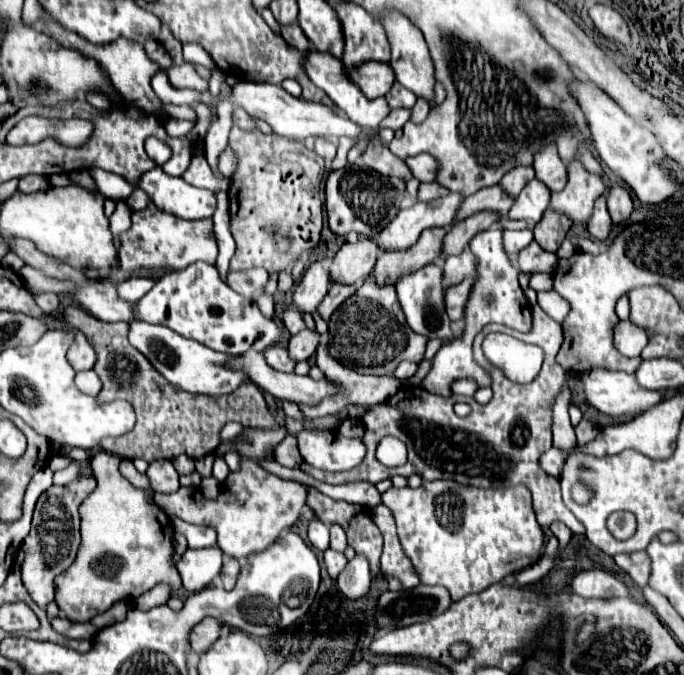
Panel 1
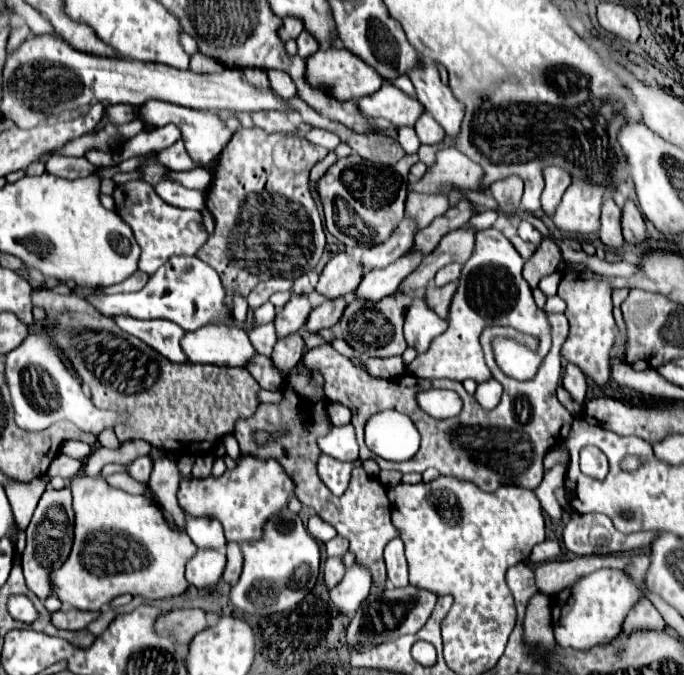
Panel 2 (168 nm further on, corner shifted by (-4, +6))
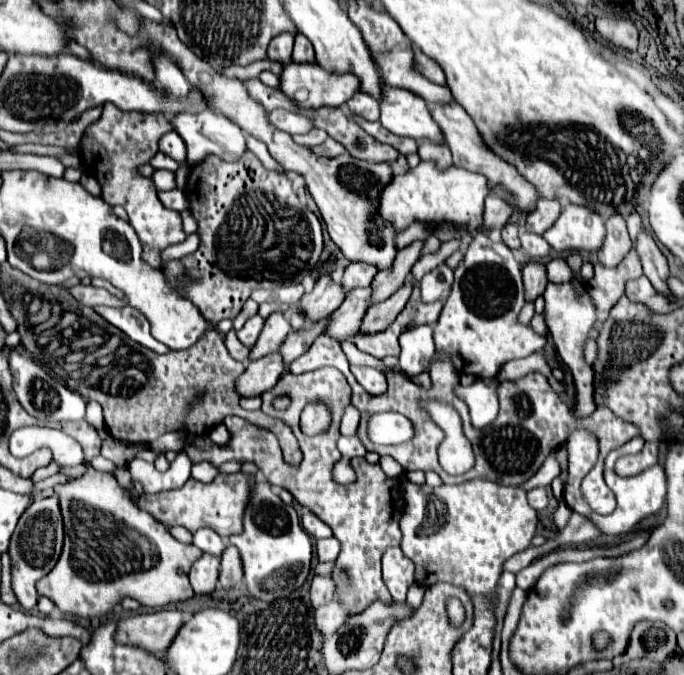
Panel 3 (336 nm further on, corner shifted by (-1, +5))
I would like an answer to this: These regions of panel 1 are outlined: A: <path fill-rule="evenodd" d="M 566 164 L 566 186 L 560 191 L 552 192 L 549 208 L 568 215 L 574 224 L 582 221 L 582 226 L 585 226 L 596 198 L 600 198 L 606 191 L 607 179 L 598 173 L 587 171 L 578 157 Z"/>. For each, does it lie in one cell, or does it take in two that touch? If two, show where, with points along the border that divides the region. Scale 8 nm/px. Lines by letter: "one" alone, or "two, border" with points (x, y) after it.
A: one

